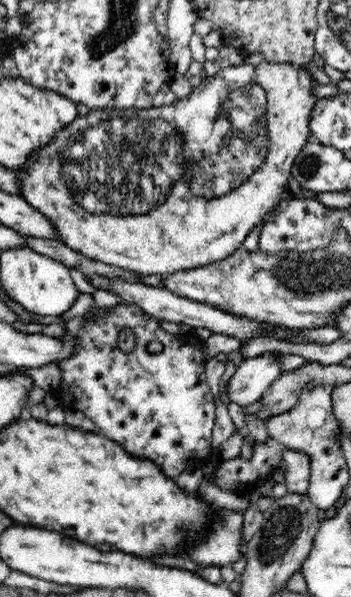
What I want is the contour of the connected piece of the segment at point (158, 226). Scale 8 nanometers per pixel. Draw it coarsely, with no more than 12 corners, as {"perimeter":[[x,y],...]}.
{"perimeter":[[296,63],[95,109],[21,197],[141,275],[229,259],[311,141]]}

